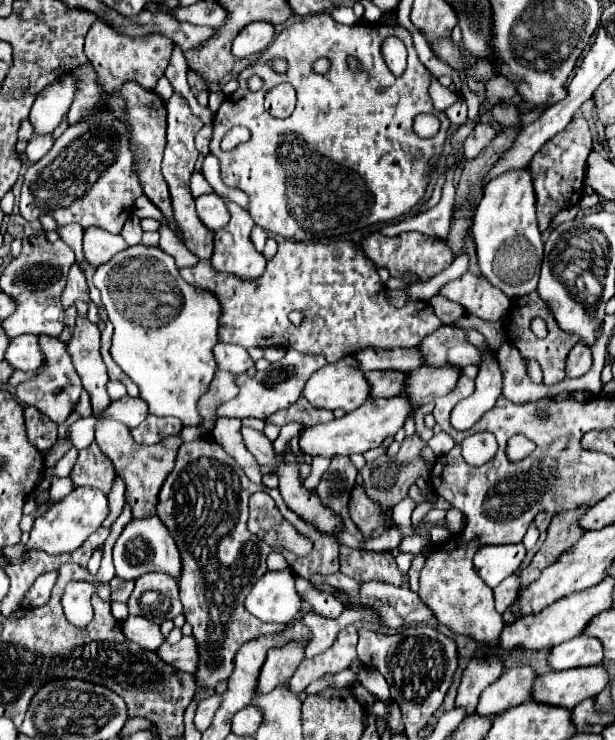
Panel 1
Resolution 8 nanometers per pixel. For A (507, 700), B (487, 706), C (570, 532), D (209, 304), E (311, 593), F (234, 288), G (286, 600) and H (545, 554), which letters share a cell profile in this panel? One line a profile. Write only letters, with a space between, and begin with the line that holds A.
A B
C H
D
E
F
G

